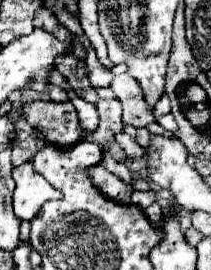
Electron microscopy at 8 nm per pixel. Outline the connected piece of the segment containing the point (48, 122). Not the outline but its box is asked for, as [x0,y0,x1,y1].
[20,101,80,147]

